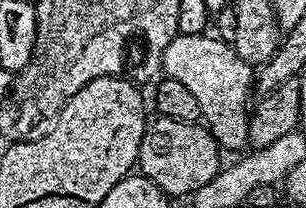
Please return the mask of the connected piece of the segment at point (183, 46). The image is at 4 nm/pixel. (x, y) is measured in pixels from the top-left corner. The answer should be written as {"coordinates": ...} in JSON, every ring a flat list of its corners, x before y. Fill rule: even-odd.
{"coordinates":[[178,35,170,47,166,47,162,69,167,76,183,83,194,95,194,99,198,99,203,124,211,129,217,145,225,150,243,150,249,144,248,93,250,97,254,89,254,69,236,54,229,42,215,35]]}

